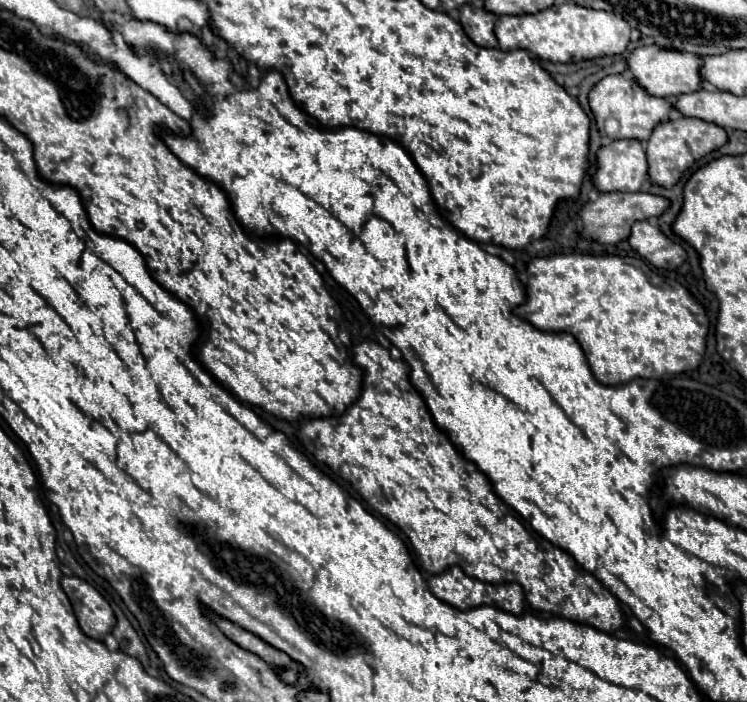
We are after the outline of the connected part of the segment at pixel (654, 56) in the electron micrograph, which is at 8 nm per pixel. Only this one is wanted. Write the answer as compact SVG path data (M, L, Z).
M651 44L651 46L641 46L633 50L627 64L629 64L629 72L633 74L633 78L653 96L675 98L679 94L691 94L695 90L701 90L701 84L703 84L703 76L701 76L703 58L699 54L665 50L665 48Z

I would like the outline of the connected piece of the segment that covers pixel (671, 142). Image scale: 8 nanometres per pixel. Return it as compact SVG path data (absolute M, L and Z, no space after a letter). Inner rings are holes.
M679 116L679 118L673 118L669 122L663 122L653 130L653 134L647 142L649 178L663 188L673 188L685 170L689 170L703 156L721 148L727 140L729 140L729 136L727 136L725 128L715 126L713 122L703 122L699 118Z

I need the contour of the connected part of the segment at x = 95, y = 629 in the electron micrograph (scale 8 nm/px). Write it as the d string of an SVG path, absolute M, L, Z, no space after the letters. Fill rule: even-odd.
M77 576L63 578L61 586L73 604L81 630L93 640L103 640L115 626L109 602L91 584Z

